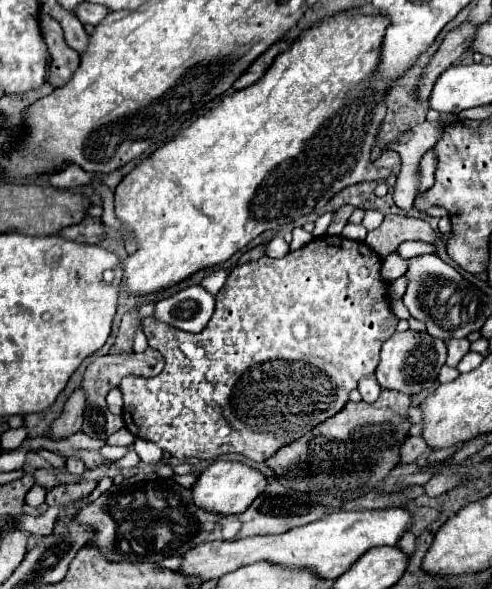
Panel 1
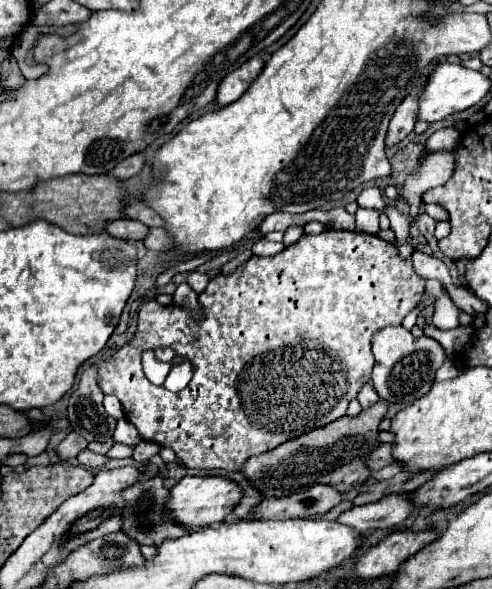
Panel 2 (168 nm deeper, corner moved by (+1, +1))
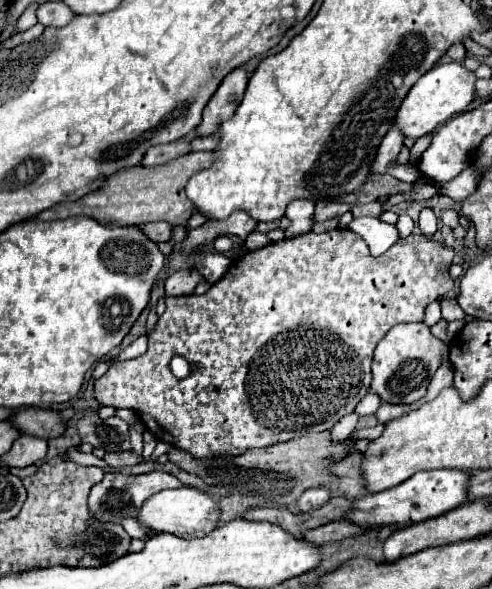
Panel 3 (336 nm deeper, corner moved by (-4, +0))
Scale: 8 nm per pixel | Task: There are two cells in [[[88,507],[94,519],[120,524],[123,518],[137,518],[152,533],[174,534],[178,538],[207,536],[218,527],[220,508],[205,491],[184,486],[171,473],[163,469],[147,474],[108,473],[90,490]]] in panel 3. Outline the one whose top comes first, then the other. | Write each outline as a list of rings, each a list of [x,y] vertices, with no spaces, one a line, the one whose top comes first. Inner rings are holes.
[[[163,469],[137,475],[104,473],[103,479],[90,490],[88,497],[89,511],[94,519],[120,524],[123,518],[136,518],[140,506],[146,503],[148,498],[151,498],[154,494],[158,494],[161,490],[180,488],[183,485],[178,478]]]
[[[182,486],[176,489],[161,490],[148,498],[146,503],[140,506],[137,514],[137,522],[143,524],[152,533],[174,534],[178,538],[199,538],[207,536],[218,527],[220,508],[218,502],[213,500],[205,491],[194,486]]]

